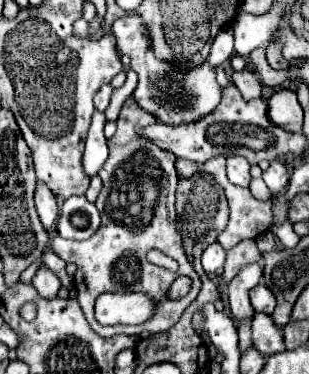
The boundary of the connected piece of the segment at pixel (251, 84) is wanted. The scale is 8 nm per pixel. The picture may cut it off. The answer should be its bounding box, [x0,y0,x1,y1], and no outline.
[231,69,261,99]

